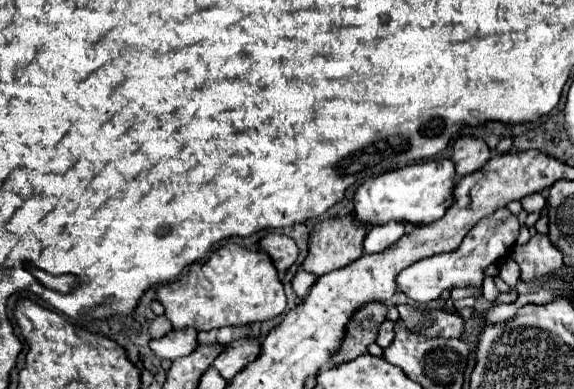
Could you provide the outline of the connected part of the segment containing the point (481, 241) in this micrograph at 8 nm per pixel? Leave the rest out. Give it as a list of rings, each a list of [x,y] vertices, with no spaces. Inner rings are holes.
[[[498,209],[496,213],[492,213],[490,217],[484,217],[462,241],[462,245],[450,253],[440,253],[440,255],[432,255],[428,259],[420,259],[418,263],[406,267],[400,275],[398,275],[398,289],[402,293],[406,293],[410,299],[414,299],[416,303],[430,303],[436,301],[446,289],[456,289],[456,287],[482,287],[486,269],[492,263],[498,263],[500,259],[504,259],[512,245],[518,239],[518,219],[506,209]]]

